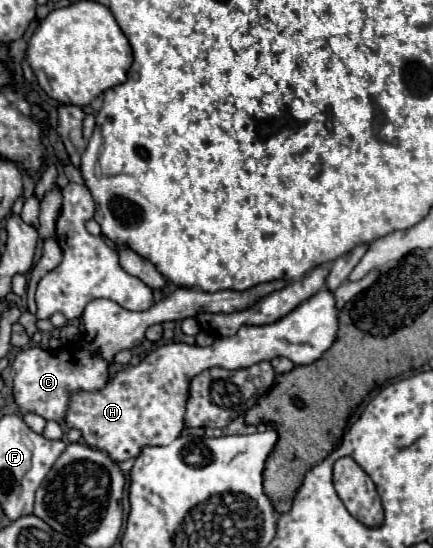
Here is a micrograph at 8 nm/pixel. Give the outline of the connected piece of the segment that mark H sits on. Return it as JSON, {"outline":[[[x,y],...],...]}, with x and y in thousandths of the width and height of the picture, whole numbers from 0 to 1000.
{"outline":[[[748,522],[633,591],[559,595],[540,613],[503,617],[476,635],[439,628],[379,628],[342,646],[319,668],[268,679],[240,708],[162,715],[152,774],[157,781],[180,781],[203,814],[249,825],[263,843],[314,836],[333,814],[383,814],[416,796],[443,686],[494,668],[522,675],[573,672],[637,650],[661,650],[679,664],[721,664],[767,631],[776,606],[776,544],[771,533]]]}

